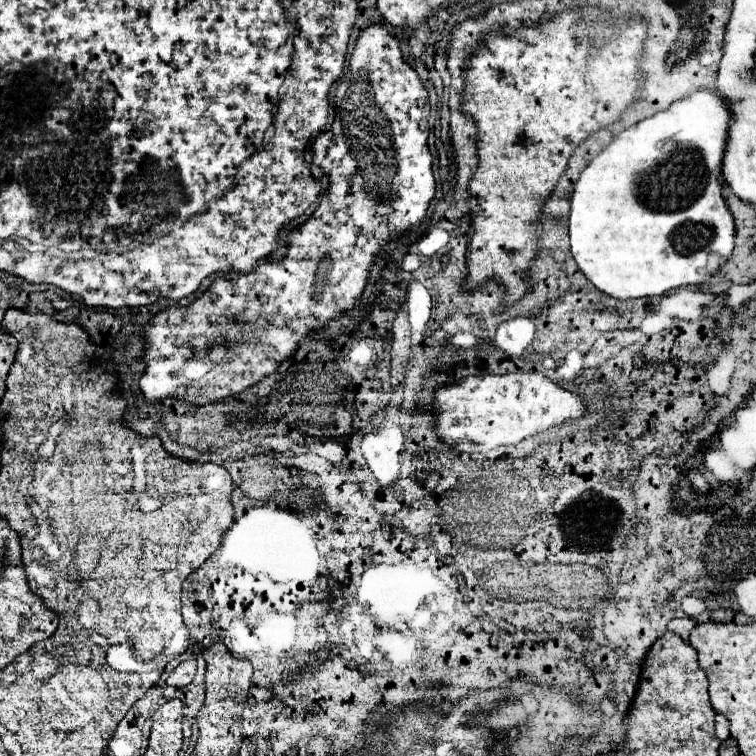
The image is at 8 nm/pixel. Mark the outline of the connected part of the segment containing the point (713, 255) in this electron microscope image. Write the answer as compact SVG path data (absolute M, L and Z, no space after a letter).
M702 90L694 92L678 102L674 102L668 110L658 112L636 126L620 132L580 174L578 182L574 184L574 192L570 198L570 246L572 256L578 264L578 268L584 272L584 276L604 294L616 298L616 300L630 300L630 298L646 298L646 296L662 296L668 290L688 286L688 284L702 284L706 282L716 270L728 260L734 248L734 218L726 206L726 200L722 196L720 186L720 172L722 172L722 158L726 150L726 132L728 132L728 120L730 112L724 106L724 100L720 98L718 90Z

